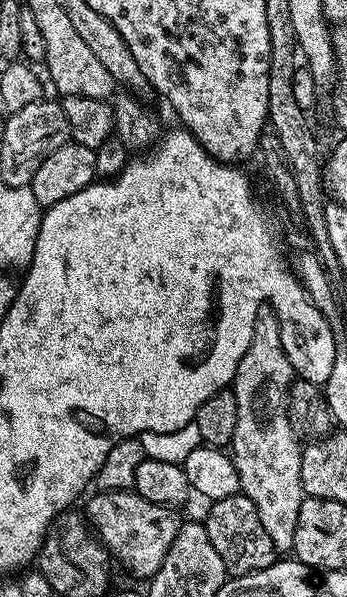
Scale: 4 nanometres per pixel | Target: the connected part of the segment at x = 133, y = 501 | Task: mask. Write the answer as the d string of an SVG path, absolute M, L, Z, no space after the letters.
M100 491L92 494L87 503L85 519L93 528L100 543L107 548L107 554L115 559L131 575L142 581L151 580L161 569L161 561L165 561L165 553L169 553L169 545L173 545L173 537L179 532L180 516L170 507L153 505L153 501L145 501L145 497L130 491Z

